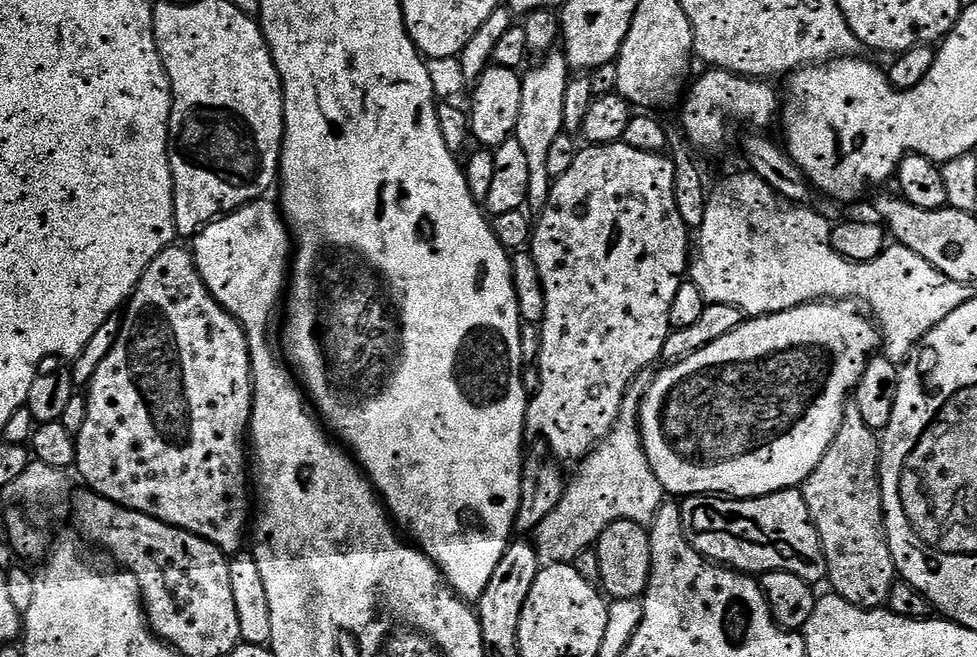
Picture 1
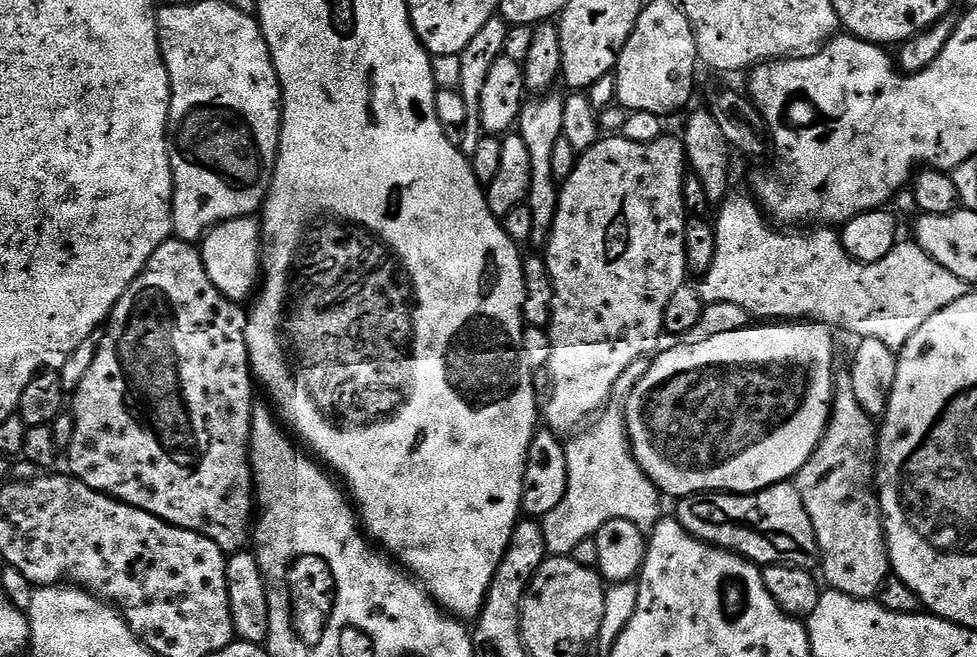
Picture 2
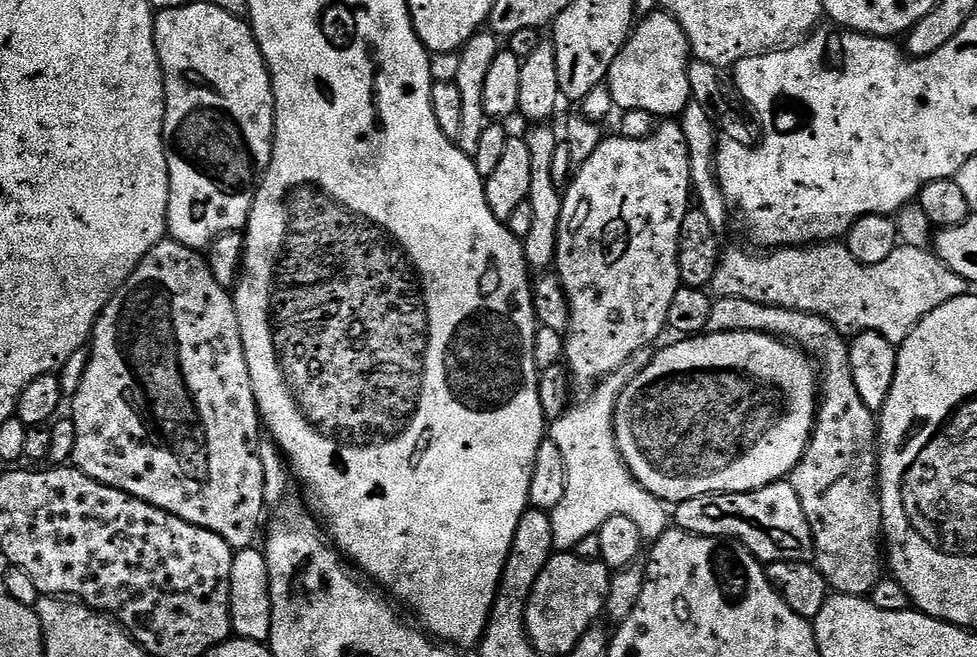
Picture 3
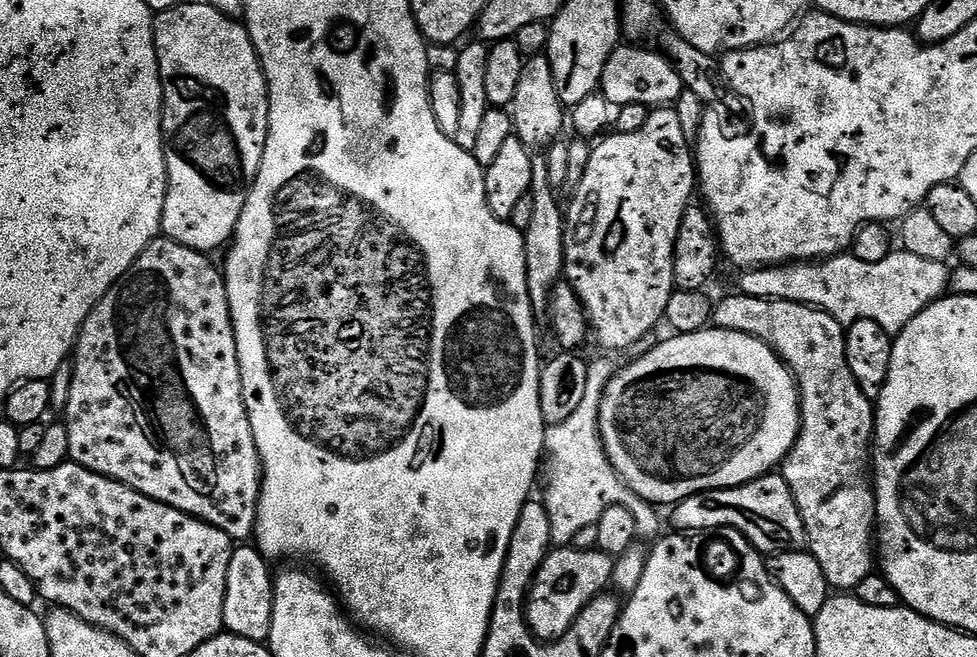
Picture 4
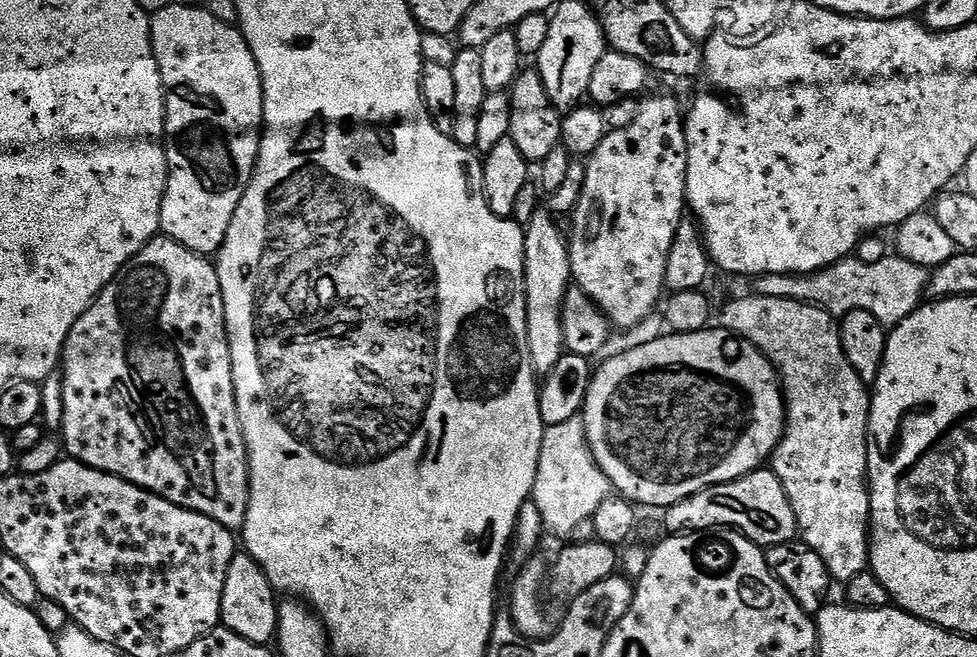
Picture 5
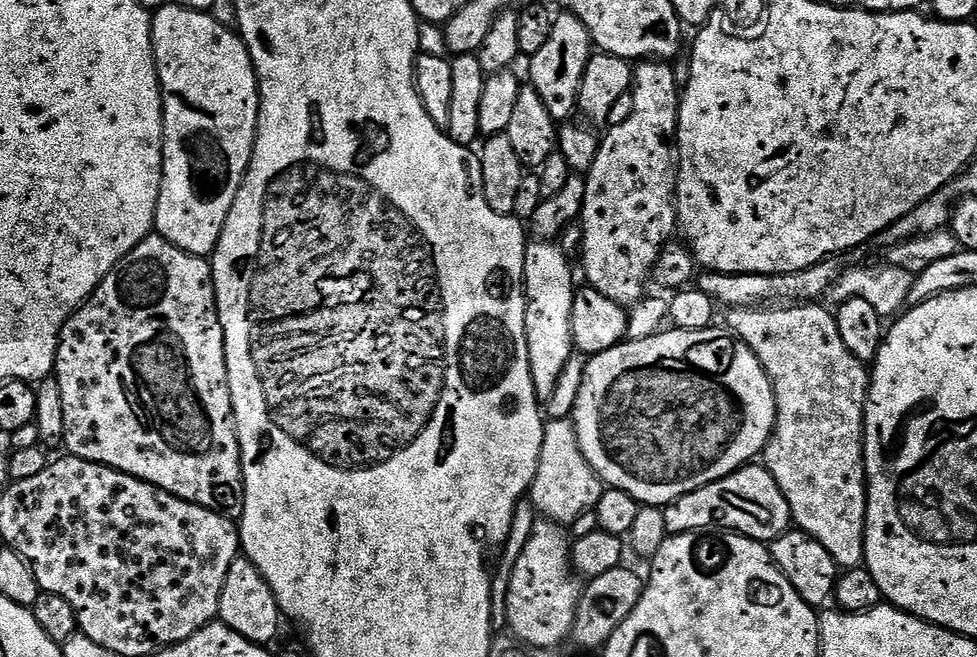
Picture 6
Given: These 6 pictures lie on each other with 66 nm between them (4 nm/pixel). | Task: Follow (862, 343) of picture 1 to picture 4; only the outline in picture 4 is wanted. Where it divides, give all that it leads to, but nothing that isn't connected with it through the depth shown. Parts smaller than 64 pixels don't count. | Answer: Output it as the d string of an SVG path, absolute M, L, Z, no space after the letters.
M715 326L669 337L630 361L604 388L600 437L624 485L653 506L675 506L699 492L737 488L779 469L800 433L800 387L780 355L750 334Z

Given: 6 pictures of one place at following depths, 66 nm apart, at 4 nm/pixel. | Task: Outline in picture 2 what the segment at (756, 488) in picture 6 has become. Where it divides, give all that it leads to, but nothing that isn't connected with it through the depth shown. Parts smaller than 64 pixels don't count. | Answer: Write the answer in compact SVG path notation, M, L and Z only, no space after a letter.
M795 483L775 484L761 492L747 494L701 492L683 497L677 504L680 505L674 512L675 519L691 536L706 544L737 552L757 566L785 564L812 570L815 564L817 567L821 563L814 526L810 514L806 514L806 506L802 506L802 494L798 494Z

